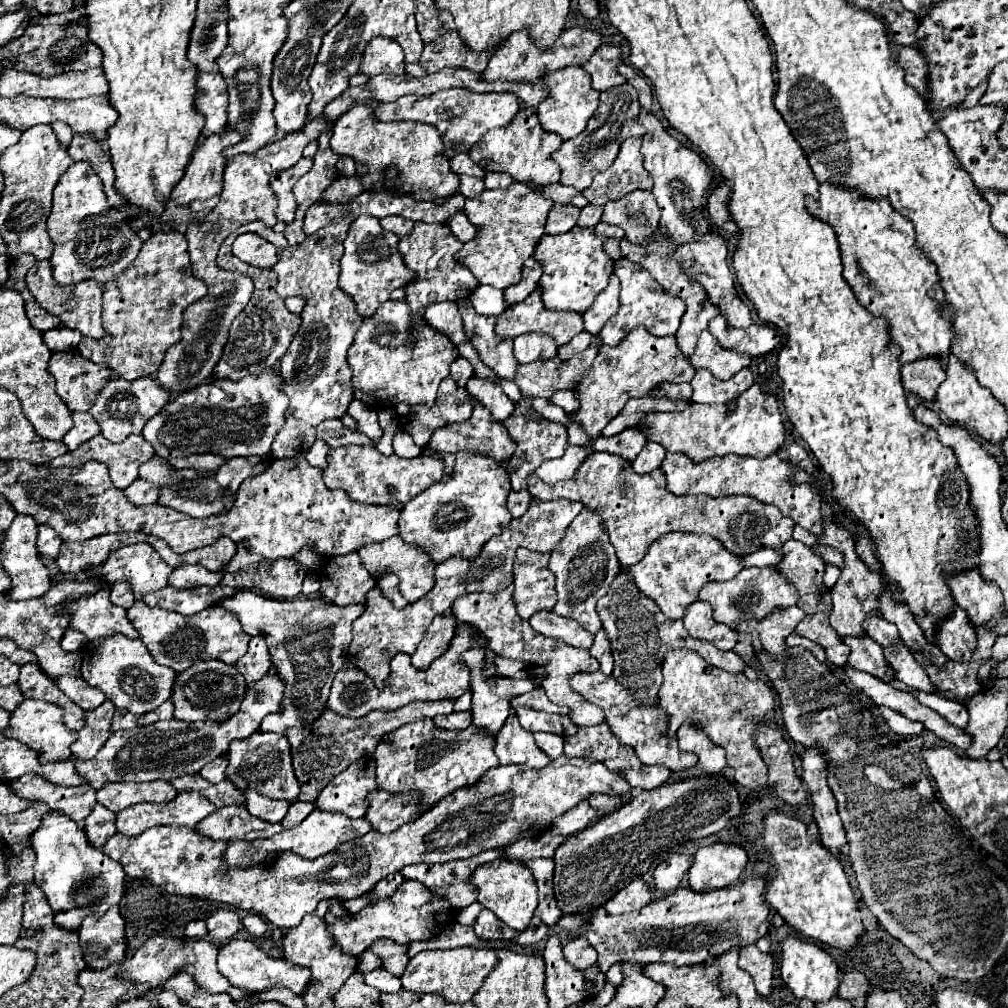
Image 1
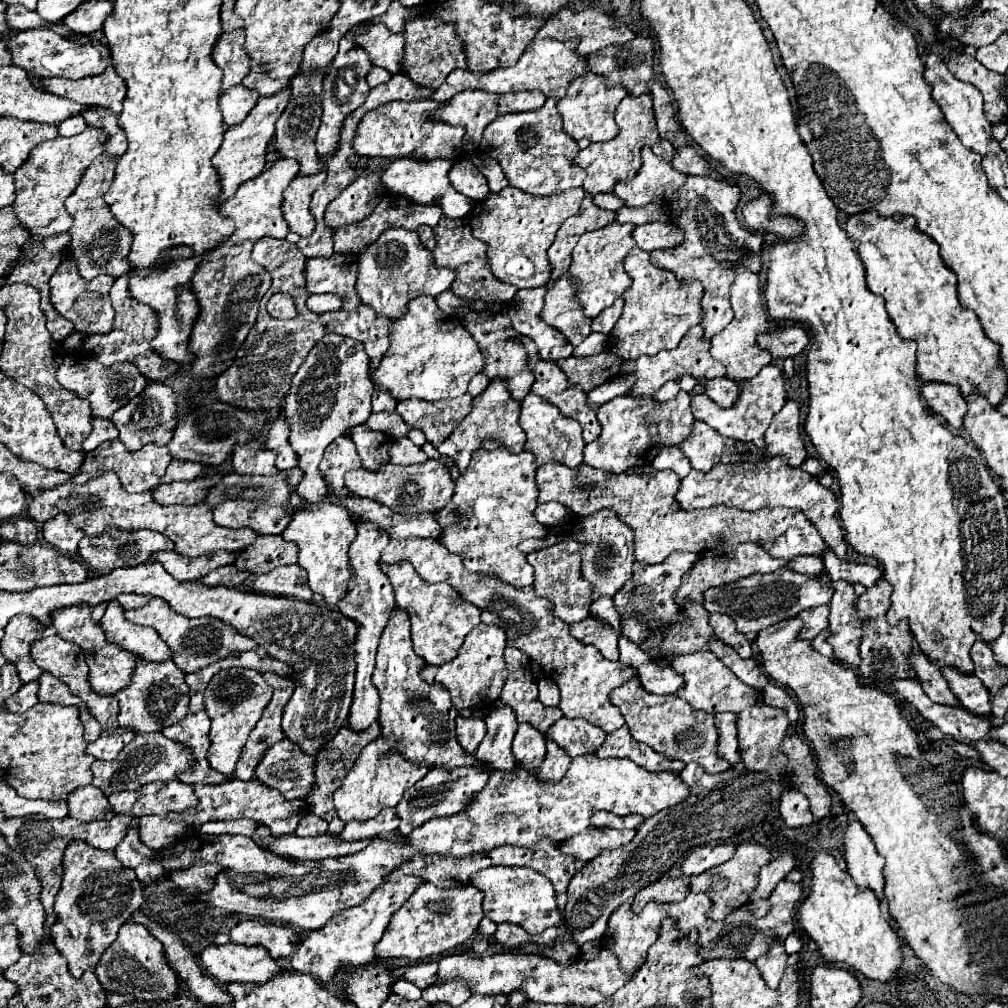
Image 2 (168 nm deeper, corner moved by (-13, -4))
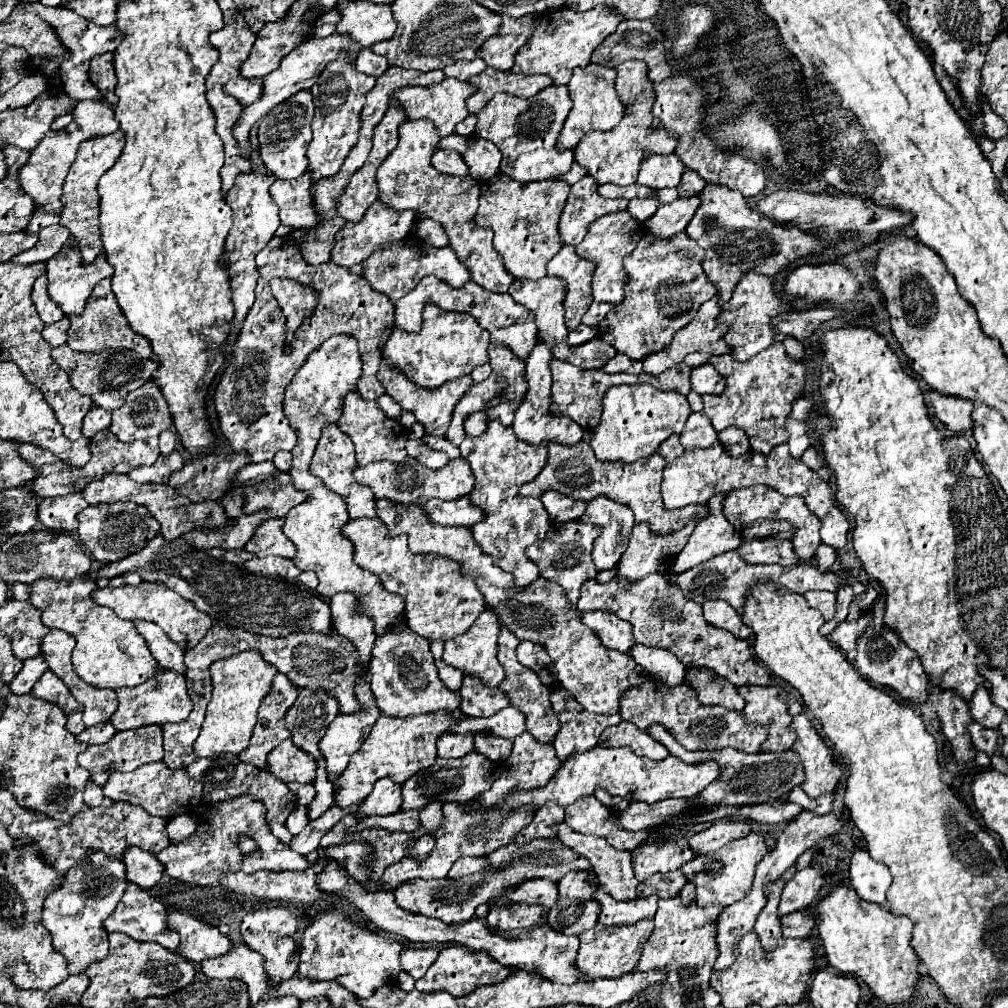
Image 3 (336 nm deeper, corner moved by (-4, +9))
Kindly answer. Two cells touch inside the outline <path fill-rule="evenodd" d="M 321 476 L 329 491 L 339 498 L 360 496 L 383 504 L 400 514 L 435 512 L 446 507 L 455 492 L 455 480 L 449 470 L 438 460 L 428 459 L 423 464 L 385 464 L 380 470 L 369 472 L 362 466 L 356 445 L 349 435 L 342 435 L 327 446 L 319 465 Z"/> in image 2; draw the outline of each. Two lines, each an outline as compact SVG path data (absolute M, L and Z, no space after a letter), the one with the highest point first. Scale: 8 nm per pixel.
M342 435L327 446L319 465L321 476L329 491L339 498L353 496L345 486L345 475L362 468L356 445L349 435Z
M428 459L423 464L397 465L385 464L380 470L369 472L363 467L349 471L345 475L345 486L352 495L383 504L400 514L421 514L435 512L446 507L455 492L455 480L449 470L438 460Z

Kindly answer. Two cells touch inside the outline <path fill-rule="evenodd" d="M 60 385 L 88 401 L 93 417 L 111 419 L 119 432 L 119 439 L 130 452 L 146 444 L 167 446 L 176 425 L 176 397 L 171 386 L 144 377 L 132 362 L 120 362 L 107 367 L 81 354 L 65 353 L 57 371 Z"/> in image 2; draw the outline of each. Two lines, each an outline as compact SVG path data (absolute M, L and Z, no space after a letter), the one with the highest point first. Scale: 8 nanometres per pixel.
M65 353L62 364L57 371L57 379L60 385L88 401L93 417L105 420L112 419L112 415L118 409L130 402L131 398L138 397L144 389L152 383L152 380L144 377L132 362L120 362L107 367L100 362L95 362L81 354Z
M152 381L138 397L131 398L130 402L120 407L112 415L112 422L119 432L119 439L130 452L140 450L146 444L167 446L173 438L176 425L179 422L176 416L176 398L171 386L158 381Z

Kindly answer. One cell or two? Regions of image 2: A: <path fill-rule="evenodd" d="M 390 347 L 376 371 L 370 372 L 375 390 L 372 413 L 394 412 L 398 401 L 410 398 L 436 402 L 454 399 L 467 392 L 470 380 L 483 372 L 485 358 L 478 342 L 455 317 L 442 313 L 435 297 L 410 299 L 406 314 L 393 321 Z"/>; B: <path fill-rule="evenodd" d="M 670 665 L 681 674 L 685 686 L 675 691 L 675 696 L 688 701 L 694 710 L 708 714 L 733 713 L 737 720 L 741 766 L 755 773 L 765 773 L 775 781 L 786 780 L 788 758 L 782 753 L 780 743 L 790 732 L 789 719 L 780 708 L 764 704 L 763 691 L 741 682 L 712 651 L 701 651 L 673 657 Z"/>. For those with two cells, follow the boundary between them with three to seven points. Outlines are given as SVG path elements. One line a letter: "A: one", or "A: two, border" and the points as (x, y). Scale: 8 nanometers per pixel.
A: two, border (375, 387), (385, 389), (397, 401)
B: one

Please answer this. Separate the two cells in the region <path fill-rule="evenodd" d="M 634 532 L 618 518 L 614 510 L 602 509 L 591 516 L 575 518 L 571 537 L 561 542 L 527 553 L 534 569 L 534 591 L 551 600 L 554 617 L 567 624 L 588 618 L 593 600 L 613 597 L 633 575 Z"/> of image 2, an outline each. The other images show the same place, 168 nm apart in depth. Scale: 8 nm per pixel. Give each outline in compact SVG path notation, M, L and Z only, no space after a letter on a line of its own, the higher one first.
M602 509L591 516L575 518L571 537L583 544L581 550L582 576L590 585L594 585L593 600L613 597L633 575L635 537L632 528L624 524L614 510Z
M573 537L561 542L527 553L527 561L534 569L534 591L537 595L551 600L554 617L560 618L567 624L574 624L588 618L592 605L593 588L582 576L581 550L583 544Z

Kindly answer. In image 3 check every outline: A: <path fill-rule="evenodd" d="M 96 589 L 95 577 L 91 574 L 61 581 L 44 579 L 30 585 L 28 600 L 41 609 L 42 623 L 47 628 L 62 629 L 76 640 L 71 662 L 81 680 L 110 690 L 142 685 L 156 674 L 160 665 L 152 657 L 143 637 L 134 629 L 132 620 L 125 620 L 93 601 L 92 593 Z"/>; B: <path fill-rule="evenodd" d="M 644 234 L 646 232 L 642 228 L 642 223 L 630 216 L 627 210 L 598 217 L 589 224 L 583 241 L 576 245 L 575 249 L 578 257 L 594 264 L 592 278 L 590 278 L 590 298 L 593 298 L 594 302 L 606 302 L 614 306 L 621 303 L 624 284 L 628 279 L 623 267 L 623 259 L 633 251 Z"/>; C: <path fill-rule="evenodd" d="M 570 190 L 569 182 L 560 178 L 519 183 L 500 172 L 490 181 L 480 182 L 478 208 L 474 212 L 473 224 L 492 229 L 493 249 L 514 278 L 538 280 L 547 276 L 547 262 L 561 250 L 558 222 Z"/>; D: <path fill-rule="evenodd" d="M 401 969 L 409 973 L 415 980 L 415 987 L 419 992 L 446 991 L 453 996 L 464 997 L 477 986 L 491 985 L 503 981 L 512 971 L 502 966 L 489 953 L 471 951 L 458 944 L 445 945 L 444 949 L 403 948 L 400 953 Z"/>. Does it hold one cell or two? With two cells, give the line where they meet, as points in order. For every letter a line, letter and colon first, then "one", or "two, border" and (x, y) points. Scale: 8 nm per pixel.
A: one
B: one
C: one
D: two, border (439, 949), (433, 962), (415, 980)

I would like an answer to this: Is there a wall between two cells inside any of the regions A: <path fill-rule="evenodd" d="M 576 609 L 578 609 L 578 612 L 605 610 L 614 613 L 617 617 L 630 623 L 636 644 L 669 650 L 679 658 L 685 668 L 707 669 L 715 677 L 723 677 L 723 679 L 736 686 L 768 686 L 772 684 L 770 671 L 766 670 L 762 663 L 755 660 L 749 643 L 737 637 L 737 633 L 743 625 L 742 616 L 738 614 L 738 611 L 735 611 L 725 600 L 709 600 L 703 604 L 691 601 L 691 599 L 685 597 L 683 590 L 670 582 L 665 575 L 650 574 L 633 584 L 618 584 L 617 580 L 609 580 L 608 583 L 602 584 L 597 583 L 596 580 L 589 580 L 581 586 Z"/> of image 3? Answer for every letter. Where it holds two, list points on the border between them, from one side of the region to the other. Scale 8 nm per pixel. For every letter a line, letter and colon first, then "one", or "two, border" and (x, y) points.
A: two, border (702, 604), (702, 616), (710, 624), (725, 628), (736, 636)

